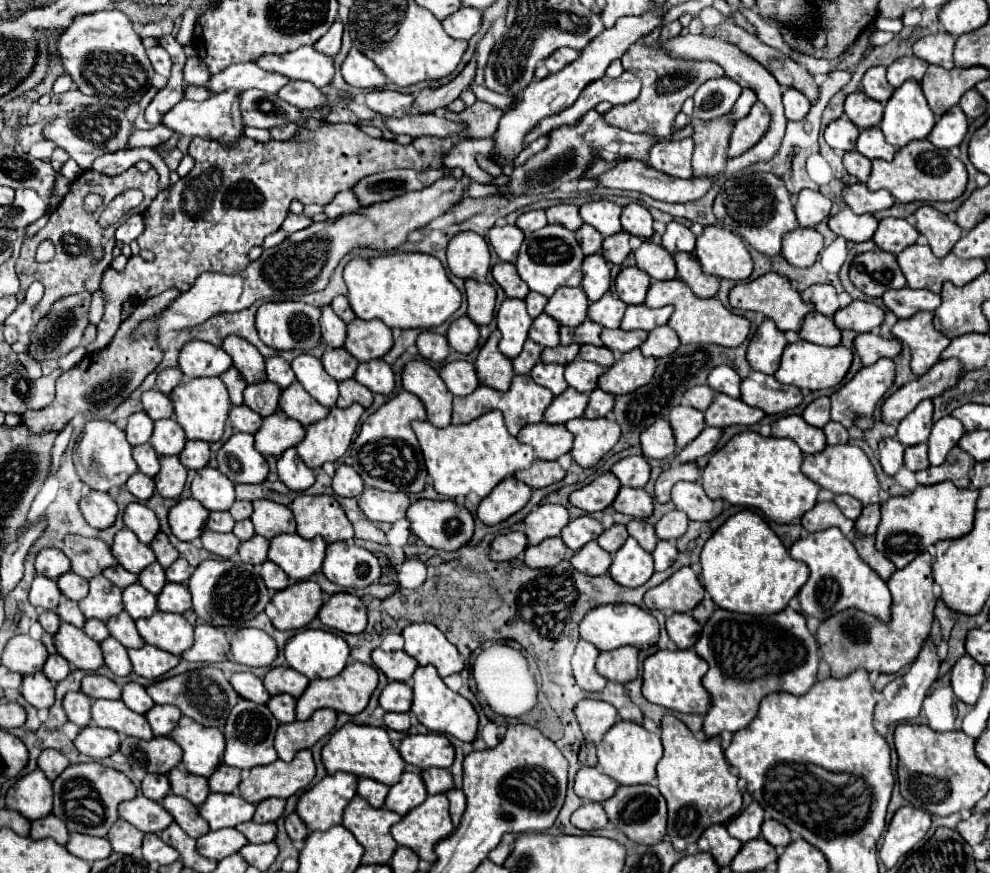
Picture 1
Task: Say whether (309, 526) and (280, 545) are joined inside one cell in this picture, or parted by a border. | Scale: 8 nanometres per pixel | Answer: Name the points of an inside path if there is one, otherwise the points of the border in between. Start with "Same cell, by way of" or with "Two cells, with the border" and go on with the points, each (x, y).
Two cells, with the border (296, 533), (299, 534), (301, 538), (306, 538), (307, 540), (313, 539), (315, 536), (318, 535), (322, 536), (328, 545)

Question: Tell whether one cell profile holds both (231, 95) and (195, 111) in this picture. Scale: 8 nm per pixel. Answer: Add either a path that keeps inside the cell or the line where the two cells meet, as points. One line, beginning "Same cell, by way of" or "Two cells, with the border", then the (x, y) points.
Same cell, by way of (213, 104)

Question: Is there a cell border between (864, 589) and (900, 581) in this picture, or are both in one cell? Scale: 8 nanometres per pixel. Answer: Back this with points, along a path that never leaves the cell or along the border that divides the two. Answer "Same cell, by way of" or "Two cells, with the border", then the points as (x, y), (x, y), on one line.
Two cells, with the border (890, 612), (892, 596), (890, 588), (888, 587), (888, 581)

